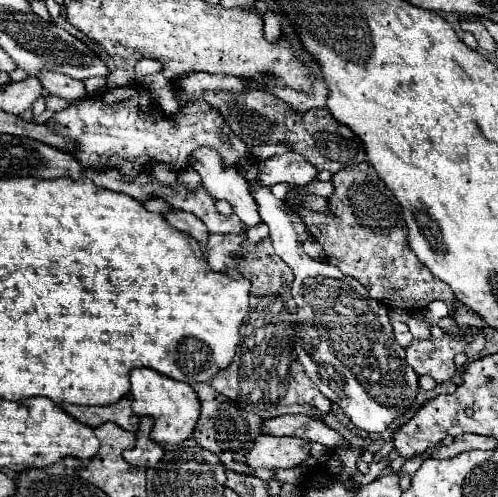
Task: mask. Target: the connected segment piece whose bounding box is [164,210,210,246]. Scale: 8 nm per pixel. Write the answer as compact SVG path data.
M172 210L172 212L164 214L164 218L166 218L168 224L174 226L176 230L186 232L186 234L190 234L192 238L196 238L200 246L206 246L206 244L208 244L210 232L206 230L206 224L204 224L200 218L196 218L194 214L190 214L190 212L180 212L180 210Z

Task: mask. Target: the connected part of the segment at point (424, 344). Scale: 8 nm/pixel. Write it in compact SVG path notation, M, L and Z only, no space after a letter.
M454 338L412 340L406 348L406 362L416 374L428 374L436 382L446 382L454 376L454 356L464 352L464 348L466 344Z

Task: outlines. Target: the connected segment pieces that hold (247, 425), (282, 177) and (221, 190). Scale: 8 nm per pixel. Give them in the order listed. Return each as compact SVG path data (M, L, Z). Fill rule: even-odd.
M200 382L200 384L192 384L192 388L196 390L198 398L200 398L200 418L196 422L194 434L192 438L198 442L198 446L214 452L226 468L234 470L234 472L242 472L242 474L252 474L250 468L244 462L244 454L250 450L254 438L260 434L260 424L262 418L258 418L256 414L250 414L246 410L238 410L234 406L234 402L230 402L230 398L222 398L210 384Z
M288 152L282 156L262 160L258 166L258 182L256 186L272 186L278 182L306 186L318 180L318 168L306 162L306 158L296 152Z
M198 148L190 156L190 166L202 176L202 184L216 200L226 200L234 208L234 214L248 226L264 224L258 214L258 204L250 194L246 178L222 162L220 154L210 148Z

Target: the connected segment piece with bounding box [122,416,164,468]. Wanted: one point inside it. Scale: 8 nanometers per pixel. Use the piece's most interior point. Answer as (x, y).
(147, 453)

